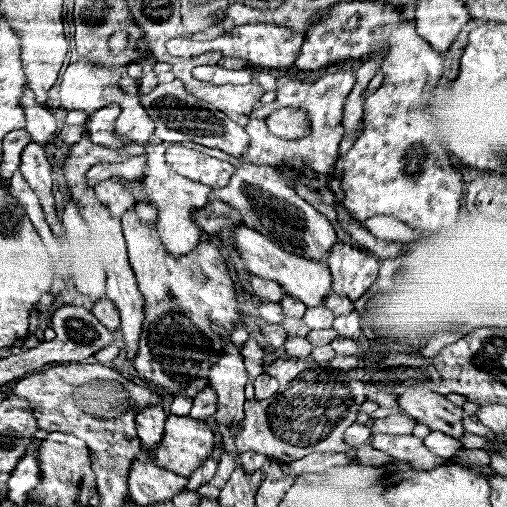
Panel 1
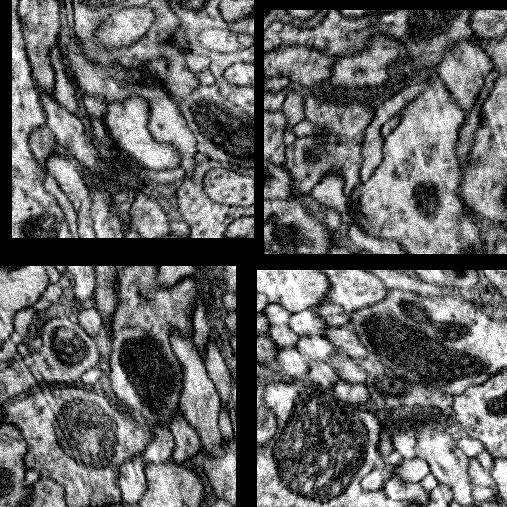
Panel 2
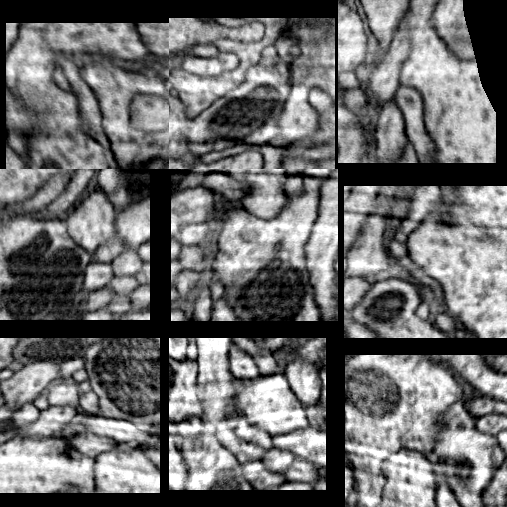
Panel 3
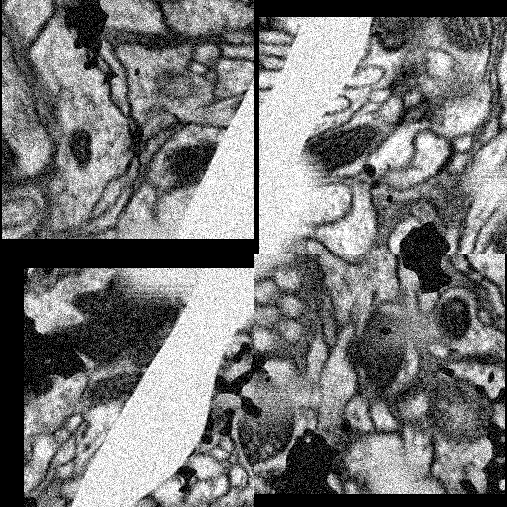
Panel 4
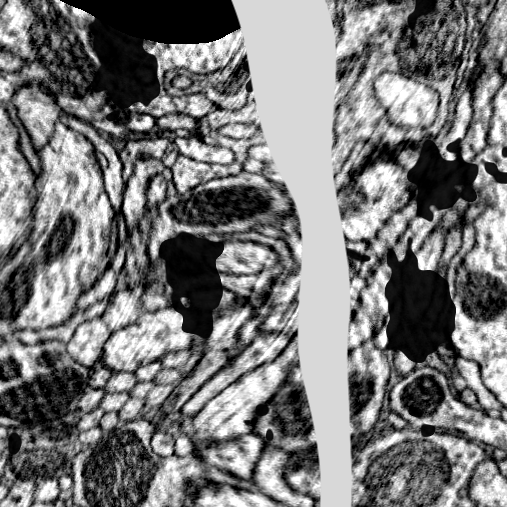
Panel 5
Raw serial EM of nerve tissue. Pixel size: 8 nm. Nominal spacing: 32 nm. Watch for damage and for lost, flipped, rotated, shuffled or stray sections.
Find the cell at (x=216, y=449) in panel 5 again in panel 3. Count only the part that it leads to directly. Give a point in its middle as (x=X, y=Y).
(x=242, y=367)

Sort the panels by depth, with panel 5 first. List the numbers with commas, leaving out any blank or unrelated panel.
5, 2, 4, 1, 3

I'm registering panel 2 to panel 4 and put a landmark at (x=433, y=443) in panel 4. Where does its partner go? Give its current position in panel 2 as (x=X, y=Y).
(x=116, y=470)

